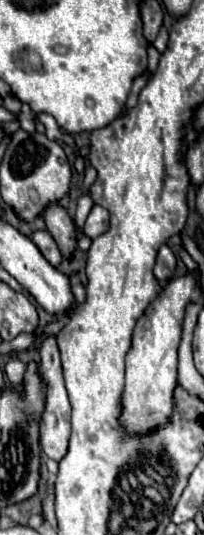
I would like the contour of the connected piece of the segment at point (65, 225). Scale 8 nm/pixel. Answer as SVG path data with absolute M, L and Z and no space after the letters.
M50 203L50 207L46 207L42 217L46 221L50 235L58 243L62 255L70 257L70 253L76 249L76 227L74 227L74 221L70 219L68 211L58 203Z

